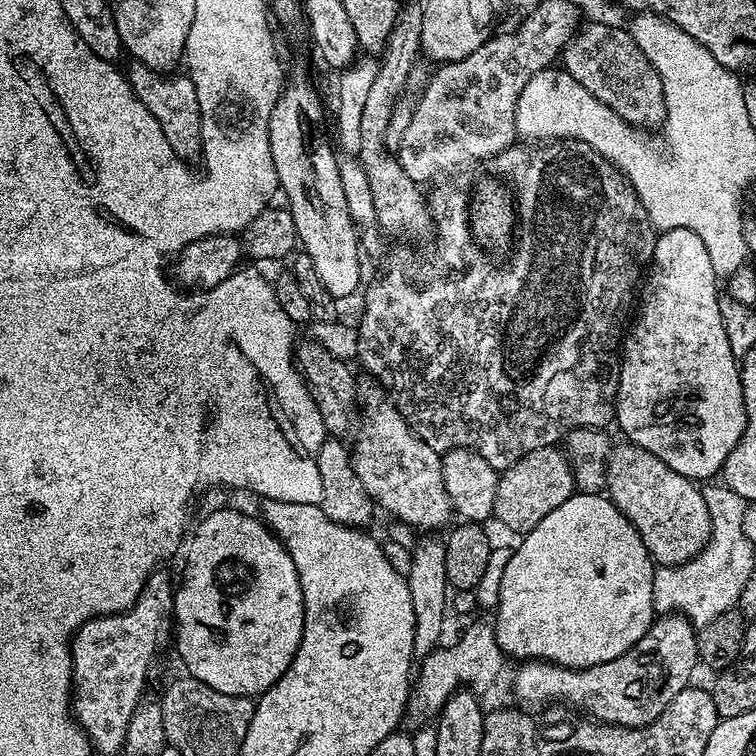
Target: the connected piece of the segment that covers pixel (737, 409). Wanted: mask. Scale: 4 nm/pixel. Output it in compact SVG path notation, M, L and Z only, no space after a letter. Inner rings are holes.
M679 228L657 235L656 245L652 251L650 261L650 271L646 276L644 288L644 305L640 308L640 313L631 321L626 335L622 340L622 355L620 358L620 381L616 387L616 415L614 417L615 427L620 427L624 431L623 439L629 444L637 444L642 450L654 454L654 458L662 458L670 470L678 470L687 480L693 482L708 482L712 476L721 471L730 454L738 446L738 442L744 433L744 425L748 419L744 413L744 395L742 394L742 382L740 381L740 369L738 358L730 350L730 342L726 342L726 326L722 326L722 314L720 313L721 297L716 296L716 283L718 277L714 266L710 266L710 254L706 254L706 246L702 243L702 238L694 234L692 230Z

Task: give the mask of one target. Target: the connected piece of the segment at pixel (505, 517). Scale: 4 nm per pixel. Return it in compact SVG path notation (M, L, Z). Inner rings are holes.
M556 446L539 448L499 473L492 516L500 519L510 531L523 534L534 530L550 510L562 506L575 492L576 483L567 455Z

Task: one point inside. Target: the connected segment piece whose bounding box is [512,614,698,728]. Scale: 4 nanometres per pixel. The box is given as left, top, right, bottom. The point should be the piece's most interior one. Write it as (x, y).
(631, 691)

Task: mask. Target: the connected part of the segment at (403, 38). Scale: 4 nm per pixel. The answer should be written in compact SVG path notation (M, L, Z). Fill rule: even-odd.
M405 3L396 16L394 26L388 35L384 52L378 57L380 69L371 73L374 82L362 111L362 122L359 131L362 133L362 146L358 159L364 167L366 178L369 179L371 197L374 200L374 209L377 214L376 223L379 231L389 236L405 236L408 240L429 240L434 236L432 211L428 209L428 201L421 185L412 181L402 170L399 159L388 153L390 141L387 137L388 127L392 121L392 112L396 105L401 103L404 87L408 84L408 75L416 64L416 59L421 59L420 39L422 38L423 3Z

